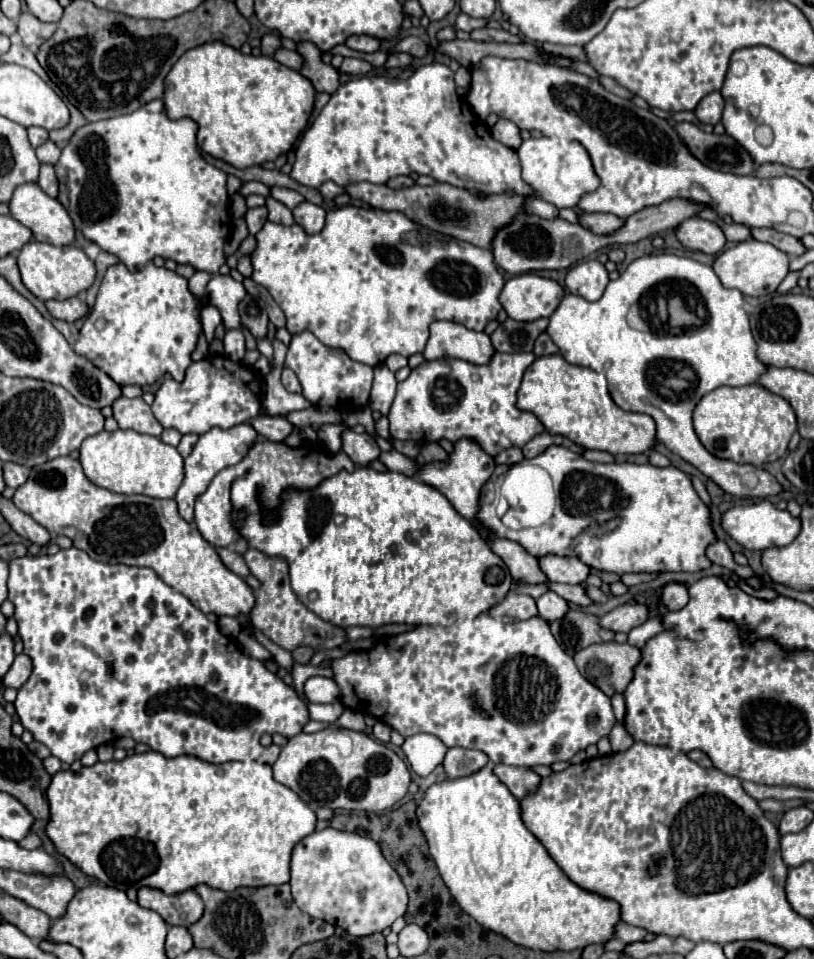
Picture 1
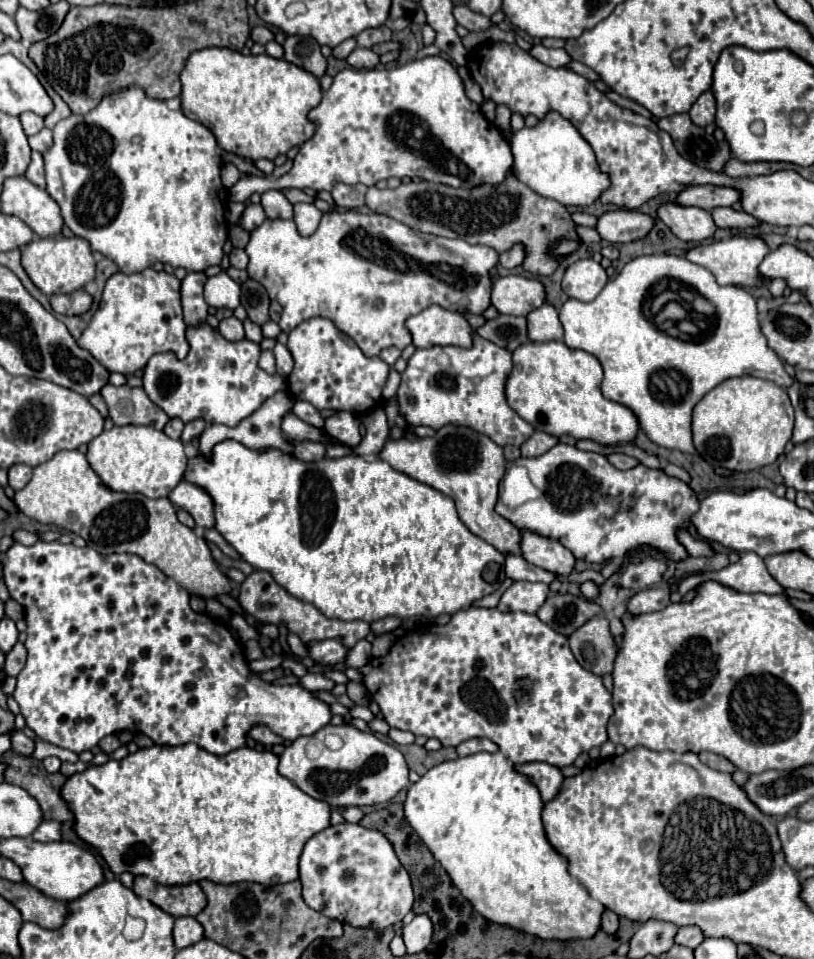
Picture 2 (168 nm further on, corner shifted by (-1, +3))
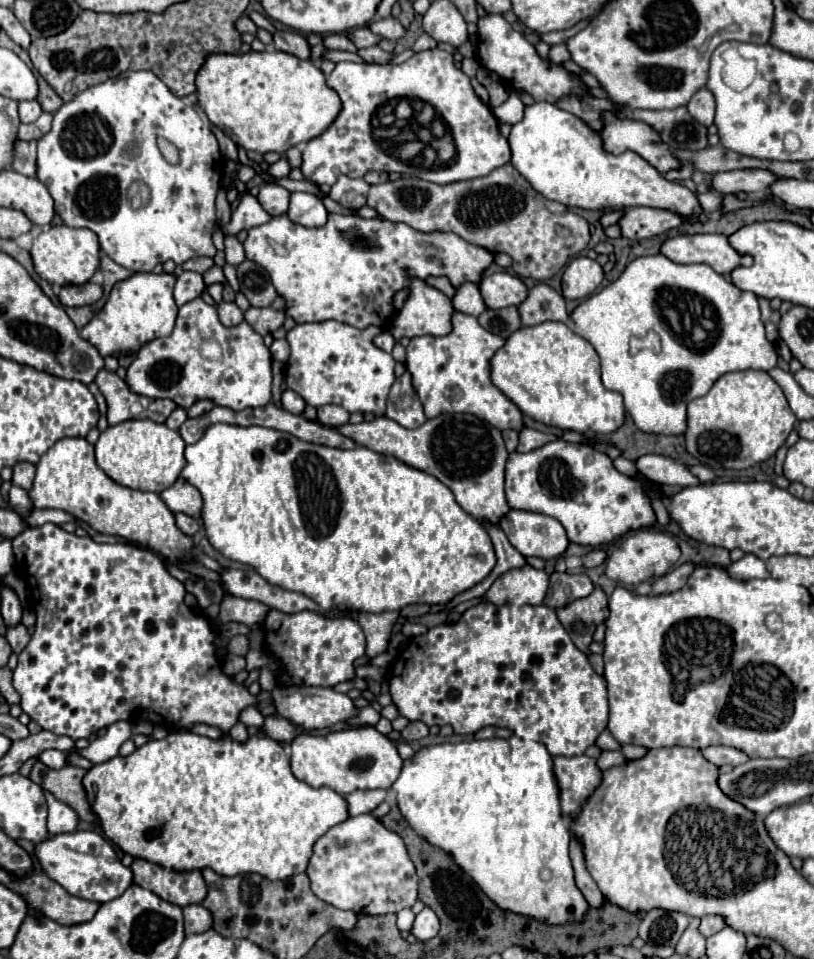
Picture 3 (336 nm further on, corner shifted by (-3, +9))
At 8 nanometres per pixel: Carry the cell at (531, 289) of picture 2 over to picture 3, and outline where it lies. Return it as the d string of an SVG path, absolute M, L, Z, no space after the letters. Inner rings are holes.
M500 271L482 279L480 293L488 309L504 309L510 305L522 305L528 297L528 287L520 277L510 275L508 271Z

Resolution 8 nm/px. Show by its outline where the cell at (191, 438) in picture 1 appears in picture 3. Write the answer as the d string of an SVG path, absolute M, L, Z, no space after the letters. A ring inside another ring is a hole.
M196 401L190 409L188 409L188 417L190 419L196 419L196 417L200 417L200 415L204 415L204 413L208 413L208 411L212 411L214 409L214 403L212 401Z

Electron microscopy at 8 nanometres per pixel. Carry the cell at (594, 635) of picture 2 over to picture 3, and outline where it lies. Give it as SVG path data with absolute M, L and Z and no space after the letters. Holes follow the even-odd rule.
M596 587L588 599L578 599L564 611L558 611L558 619L572 637L574 645L586 655L590 655L596 625L608 619L608 597L600 587Z

